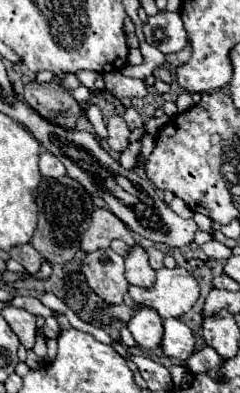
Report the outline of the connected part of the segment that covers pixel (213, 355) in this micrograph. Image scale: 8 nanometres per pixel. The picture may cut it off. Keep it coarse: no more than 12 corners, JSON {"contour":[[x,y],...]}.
{"contour":[[210,345],[194,351],[186,367],[192,373],[218,371],[222,357]]}

